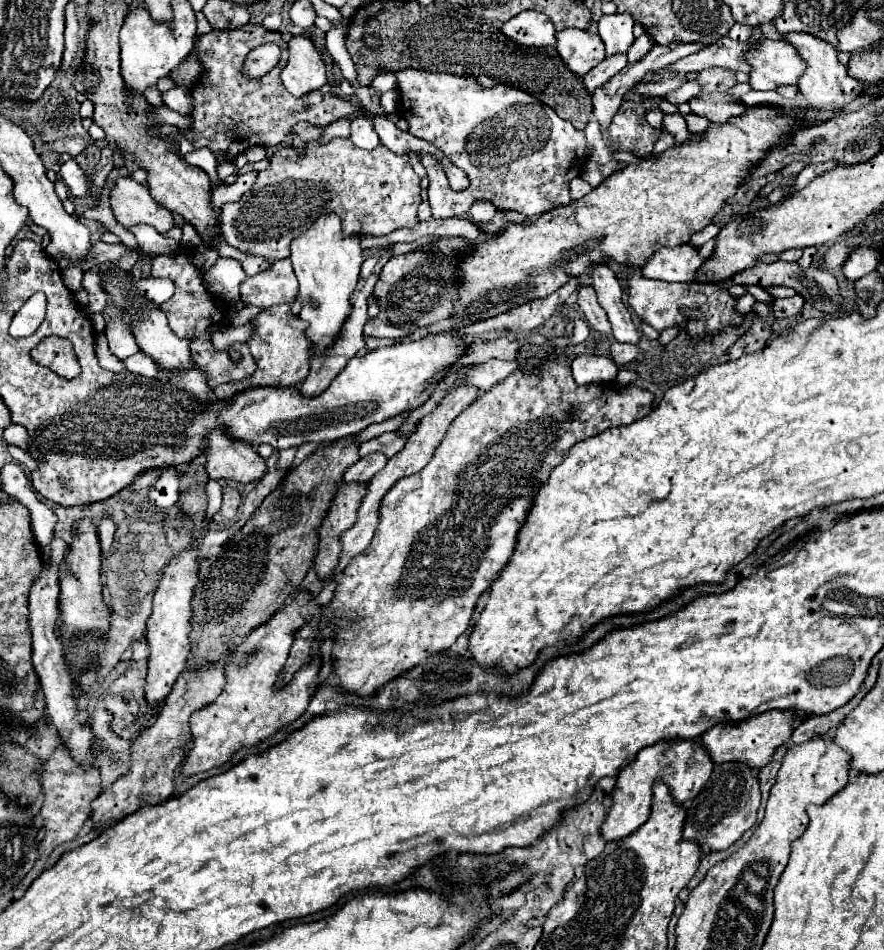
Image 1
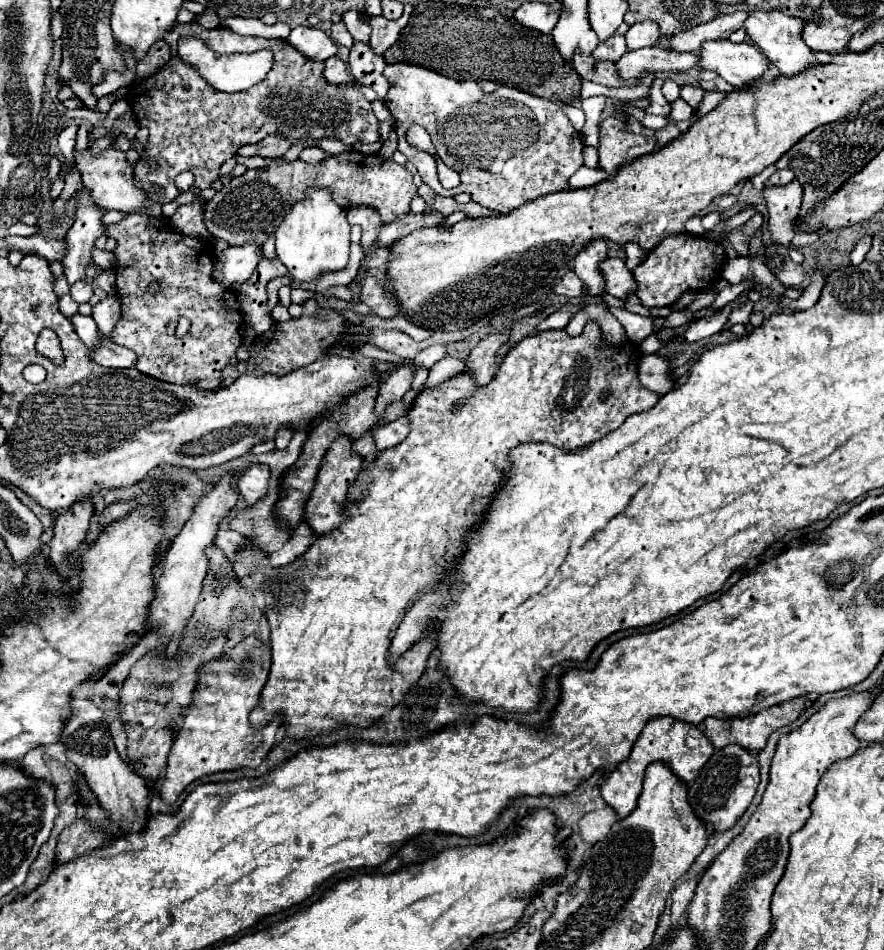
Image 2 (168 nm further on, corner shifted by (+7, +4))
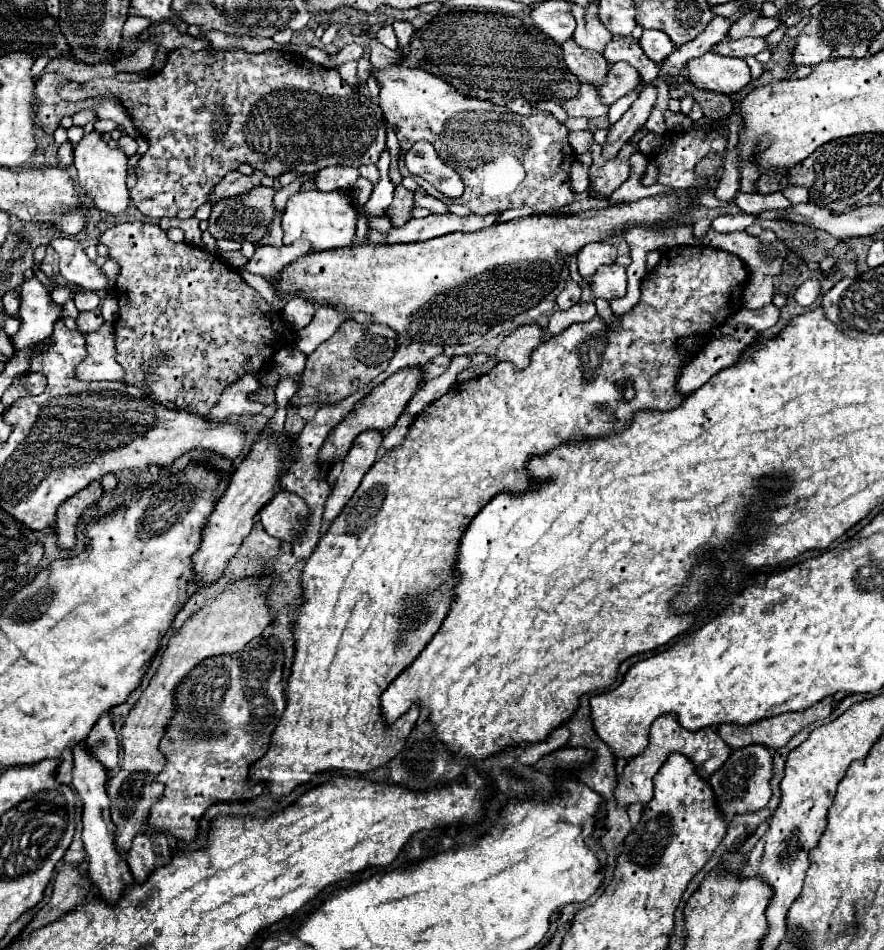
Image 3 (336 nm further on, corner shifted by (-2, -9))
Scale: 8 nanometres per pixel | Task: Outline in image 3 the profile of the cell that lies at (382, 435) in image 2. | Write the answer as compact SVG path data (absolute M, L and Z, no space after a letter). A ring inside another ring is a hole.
M404 413L398 421L396 421L396 425L384 435L384 441L382 441L382 447L386 449L386 451L392 451L392 449L396 449L398 445L402 445L402 441L404 441L404 435L408 433L408 413Z

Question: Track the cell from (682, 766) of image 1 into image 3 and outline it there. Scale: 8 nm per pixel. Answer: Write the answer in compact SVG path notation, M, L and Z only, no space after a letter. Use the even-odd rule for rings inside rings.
M674 715L658 717L650 727L650 743L648 743L646 751L642 755L630 759L628 765L624 767L622 775L618 777L618 787L614 791L618 807L630 807L632 803L642 803L642 807L646 807L650 803L650 799L652 799L652 779L658 773L658 769L664 765L664 761L670 757L672 751L686 755L694 763L698 775L702 779L708 779L716 769L720 769L720 765L724 765L724 761L728 757L726 751L730 753L732 749L720 739L718 731L712 729L712 727L692 733L692 731L686 731L684 727L680 727Z

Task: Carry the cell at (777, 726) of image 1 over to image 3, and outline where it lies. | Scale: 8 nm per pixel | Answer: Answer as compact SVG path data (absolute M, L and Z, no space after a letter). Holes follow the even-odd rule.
M826 697L824 701L798 713L782 713L752 725L720 725L718 733L732 749L742 749L746 745L766 745L770 751L774 751L784 747L784 743L788 743L806 725L826 719L830 711L832 697Z

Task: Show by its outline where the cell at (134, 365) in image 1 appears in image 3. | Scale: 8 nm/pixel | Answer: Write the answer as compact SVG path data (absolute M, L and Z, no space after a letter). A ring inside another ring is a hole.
M104 323L98 331L86 335L88 357L76 367L76 377L82 381L124 381L124 369L116 361L114 327Z

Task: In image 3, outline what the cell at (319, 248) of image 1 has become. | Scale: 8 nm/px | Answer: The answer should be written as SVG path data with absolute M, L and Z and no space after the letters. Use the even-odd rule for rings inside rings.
M304 191L296 193L288 199L286 211L282 215L284 229L284 245L294 243L296 239L306 239L312 245L312 251L338 249L346 245L354 245L356 237L356 209L350 201L338 191L322 193L322 191Z

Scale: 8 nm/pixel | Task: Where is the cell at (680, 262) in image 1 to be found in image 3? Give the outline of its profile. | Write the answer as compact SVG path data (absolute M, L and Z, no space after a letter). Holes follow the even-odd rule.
M688 245L688 247L672 247L666 249L660 257L660 263L642 279L642 297L640 303L634 305L628 313L624 313L624 317L620 317L620 329L610 329L606 323L602 323L598 317L594 317L592 321L586 323L574 323L570 325L564 333L554 335L552 339L540 343L530 357L530 365L522 371L514 369L512 363L498 363L490 373L480 375L478 379L466 381L458 387L458 383L440 399L436 399L434 403L430 403L430 407L426 411L422 411L420 415L416 415L416 419L410 425L410 431L404 439L404 443L394 449L388 451L380 461L376 461L370 471L364 475L358 491L354 493L354 497L346 503L346 507L342 509L342 513L338 515L338 519L330 525L330 529L326 531L326 535L320 539L320 543L316 545L314 553L310 555L310 559L304 565L304 575L302 575L302 599L304 603L298 605L296 611L296 619L290 623L290 631L294 637L294 661L292 661L292 671L288 677L288 691L286 691L286 709L282 719L278 721L274 733L272 733L272 741L268 747L268 753L256 761L256 765L252 765L250 769L250 779L254 781L266 781L268 789L272 793L272 797L282 797L288 795L296 785L300 783L308 783L310 777L314 773L320 771L332 771L332 769L346 769L346 771L356 771L356 773L368 773L384 763L388 763L392 757L396 757L396 753L400 753L400 749L406 743L406 737L410 735L418 715L420 715L420 707L412 705L400 719L394 721L394 725L388 725L382 717L382 707L380 707L380 695L384 693L384 689L416 659L416 655L420 653L420 649L424 649L424 645L432 639L432 635L438 631L442 619L446 617L448 609L450 609L450 595L452 595L452 561L456 557L456 547L458 541L464 533L464 529L468 527L468 523L478 515L478 511L494 497L506 489L514 489L514 491L522 491L528 489L528 475L526 475L526 461L528 457L534 455L544 455L552 449L556 449L556 445L562 443L580 443L586 439L600 439L600 437L608 437L608 435L616 435L626 431L626 427L632 423L634 415L640 411L670 411L676 409L682 403L682 395L676 391L676 379L678 379L678 371L682 369L682 365L686 365L692 357L684 355L676 343L682 337L688 335L698 335L698 337L708 337L706 333L712 327L720 327L730 315L734 315L740 309L742 303L742 289L744 283L748 279L748 269L744 265L744 261L740 261L736 255L720 251L720 249L708 249L708 247L696 247L696 245ZM700 251L700 253L698 253ZM666 377L666 379L664 379ZM624 383L632 383L634 385L634 399L632 401L622 401L620 391ZM604 403L608 407L608 411L600 411L598 405Z

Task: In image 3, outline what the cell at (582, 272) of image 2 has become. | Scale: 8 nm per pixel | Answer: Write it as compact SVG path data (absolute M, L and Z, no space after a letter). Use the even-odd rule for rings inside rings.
M604 241L588 243L578 255L578 271L582 277L592 277L598 267L612 265L616 261L616 249Z

